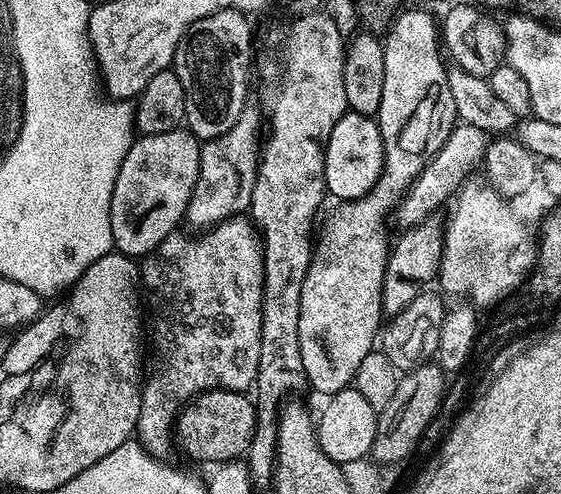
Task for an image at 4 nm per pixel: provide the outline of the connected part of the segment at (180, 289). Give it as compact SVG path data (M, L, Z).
M236 217L233 219L226 219L224 223L218 223L217 226L210 228L206 233L200 234L203 235L200 239L182 239L182 234L176 233L170 235L161 245L157 245L155 251L151 251L141 263L141 287L145 292L145 307L149 312L151 310L151 327L149 323L149 335L151 331L151 343L155 346L155 356L150 356L149 359L149 370L145 375L145 382L142 384L142 401L140 405L140 419L138 424L138 434L141 435L168 435L170 436L173 431L173 422L177 415L177 410L182 408L183 404L188 402L192 397L205 392L205 391L218 391L220 389L225 391L237 391L240 393L246 392L248 389L247 386L254 384L256 382L258 373L259 373L259 358L261 357L261 301L263 300L263 249L261 246L260 238L257 236L256 230L252 227L252 224L248 222L246 218Z

